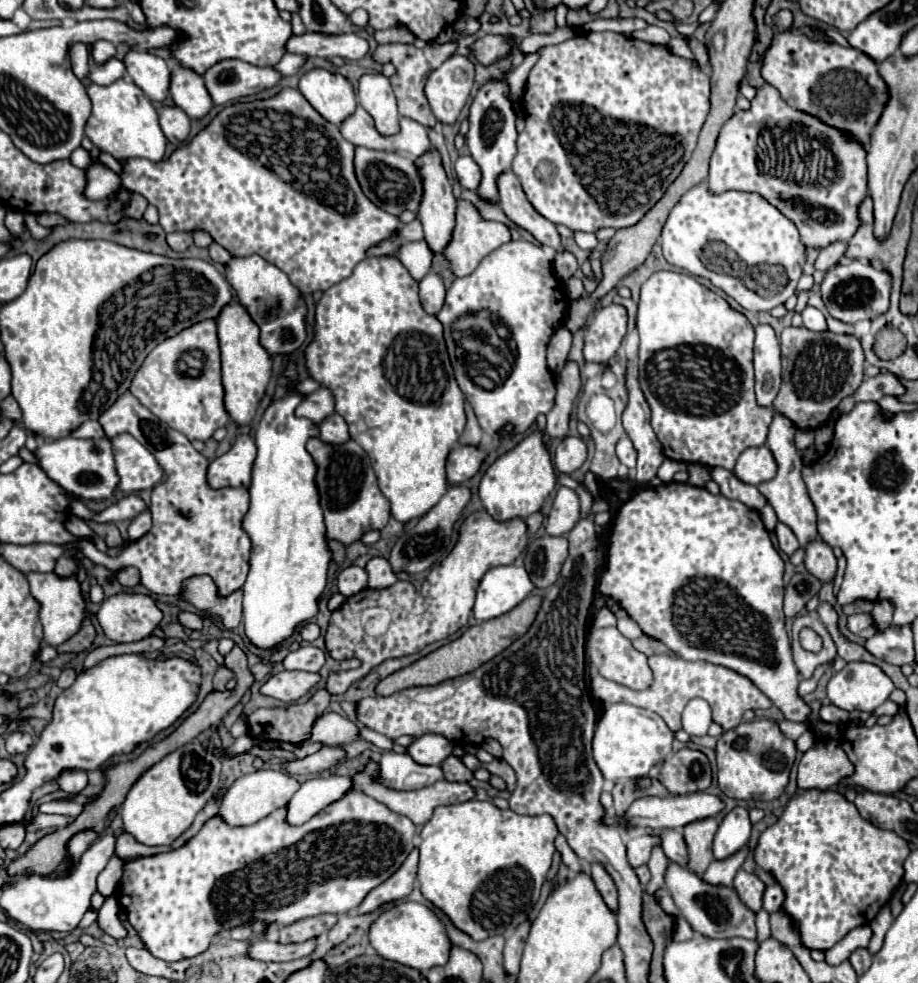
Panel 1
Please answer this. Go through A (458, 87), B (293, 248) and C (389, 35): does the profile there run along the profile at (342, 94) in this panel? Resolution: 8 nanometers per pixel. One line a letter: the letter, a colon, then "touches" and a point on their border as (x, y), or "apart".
A: apart
B: touches (316, 110)
C: apart

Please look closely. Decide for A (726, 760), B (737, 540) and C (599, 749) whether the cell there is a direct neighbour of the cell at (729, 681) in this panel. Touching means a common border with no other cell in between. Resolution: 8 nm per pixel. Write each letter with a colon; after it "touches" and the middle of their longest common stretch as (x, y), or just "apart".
A: touches (733, 728)
B: touches (732, 670)
C: touches (648, 710)

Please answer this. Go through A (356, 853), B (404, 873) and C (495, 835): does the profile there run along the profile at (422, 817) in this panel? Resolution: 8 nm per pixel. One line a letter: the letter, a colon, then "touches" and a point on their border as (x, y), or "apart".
A: touches (386, 806)
B: apart
C: touches (445, 804)

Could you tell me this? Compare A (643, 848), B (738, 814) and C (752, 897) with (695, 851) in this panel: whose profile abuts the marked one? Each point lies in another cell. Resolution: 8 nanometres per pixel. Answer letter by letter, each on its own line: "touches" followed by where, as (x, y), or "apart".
A: apart
B: touches (713, 840)
C: apart

